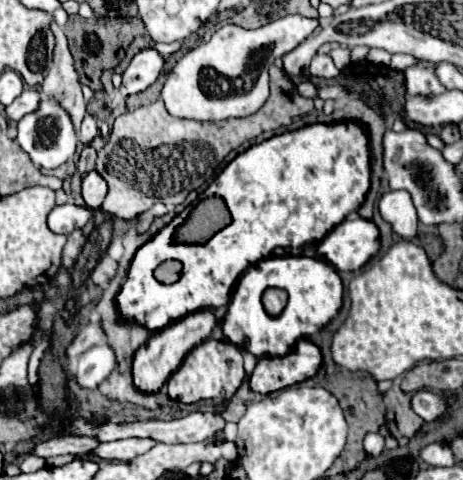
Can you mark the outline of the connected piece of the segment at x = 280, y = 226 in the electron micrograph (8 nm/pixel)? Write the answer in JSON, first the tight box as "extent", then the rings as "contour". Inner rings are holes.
{"extent":[117,120,371,332],"contour":[[[343,120],[331,124],[317,122],[251,146],[235,160],[231,160],[227,168],[217,176],[217,180],[201,194],[201,198],[221,196],[231,212],[233,222],[221,232],[217,232],[205,244],[179,244],[173,240],[173,234],[191,212],[191,206],[185,208],[179,216],[175,216],[171,224],[167,224],[155,238],[151,238],[137,250],[127,274],[127,282],[123,284],[117,296],[121,320],[135,320],[145,328],[149,328],[151,332],[155,332],[197,310],[219,308],[227,304],[233,286],[237,284],[245,268],[249,268],[251,264],[271,256],[315,256],[321,240],[337,224],[341,224],[349,212],[361,208],[369,192],[369,186],[371,186],[371,144],[369,130],[363,122],[357,120]],[[165,260],[179,260],[183,264],[181,280],[177,280],[175,284],[159,284],[153,276],[153,270]]]}

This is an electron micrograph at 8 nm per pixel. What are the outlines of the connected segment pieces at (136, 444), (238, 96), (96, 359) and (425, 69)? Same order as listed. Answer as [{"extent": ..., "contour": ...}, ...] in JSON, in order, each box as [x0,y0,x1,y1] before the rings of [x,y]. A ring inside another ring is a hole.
[{"extent":[93,438,157,460],"contour":[[[125,438],[125,440],[113,440],[113,442],[103,442],[99,448],[93,452],[95,456],[103,460],[133,460],[147,450],[151,450],[157,442],[149,438]]]},{"extent":[161,14,321,122],"contour":[[[295,14],[295,16],[277,18],[253,30],[241,28],[237,24],[221,26],[209,42],[203,42],[191,52],[187,52],[167,74],[167,82],[161,92],[167,112],[177,118],[189,118],[199,122],[219,122],[227,118],[245,118],[255,114],[269,96],[269,66],[275,62],[275,58],[283,58],[287,52],[291,52],[295,46],[307,40],[319,24],[321,24],[321,18],[307,18],[307,16]]]},{"extent":[77,344,117,388],"contour":[[[97,344],[79,356],[77,380],[85,388],[99,386],[117,366],[117,358],[113,356],[113,348],[109,344]]]},{"extent":[405,62,447,98],"contour":[[[421,62],[417,66],[411,66],[405,70],[405,84],[407,84],[407,94],[417,96],[423,94],[427,98],[439,96],[447,88],[439,82],[439,78],[433,74],[433,66],[429,62]]]}]

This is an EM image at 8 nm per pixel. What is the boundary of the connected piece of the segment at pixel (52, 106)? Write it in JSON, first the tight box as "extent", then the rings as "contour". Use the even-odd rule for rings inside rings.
{"extent":[17,96,77,170],"contour":[[[41,96],[41,108],[17,122],[17,142],[29,154],[33,164],[51,170],[73,158],[77,148],[77,132],[65,108],[61,108],[61,104],[57,104],[53,98]]]}

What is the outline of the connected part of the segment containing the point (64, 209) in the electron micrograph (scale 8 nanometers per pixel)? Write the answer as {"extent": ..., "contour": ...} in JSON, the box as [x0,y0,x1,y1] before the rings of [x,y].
{"extent":[47,202,93,234],"contour":[[[67,202],[63,206],[55,206],[47,222],[49,222],[49,228],[57,234],[71,234],[75,228],[85,228],[85,224],[91,218],[93,218],[91,208]]]}

